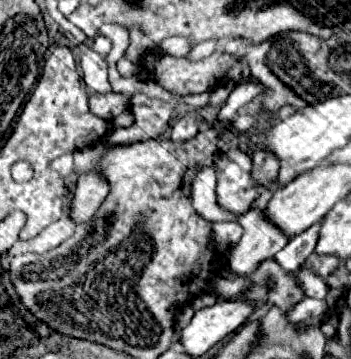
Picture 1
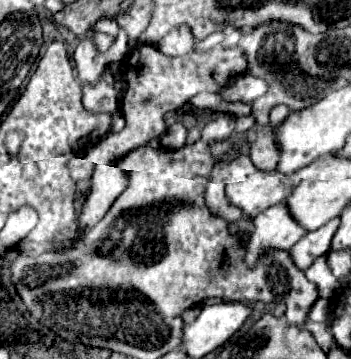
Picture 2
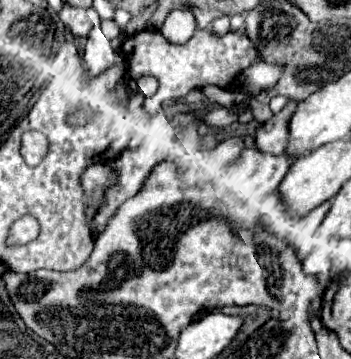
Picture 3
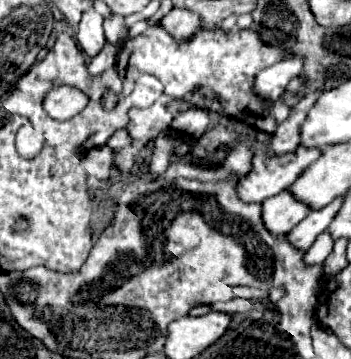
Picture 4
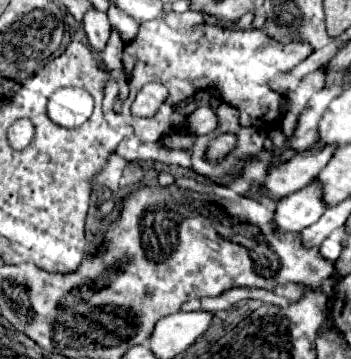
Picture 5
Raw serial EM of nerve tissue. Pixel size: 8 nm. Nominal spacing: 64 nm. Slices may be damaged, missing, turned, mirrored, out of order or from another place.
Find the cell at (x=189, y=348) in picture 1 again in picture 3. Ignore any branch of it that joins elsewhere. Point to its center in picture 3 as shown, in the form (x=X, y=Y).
(x=200, y=343)

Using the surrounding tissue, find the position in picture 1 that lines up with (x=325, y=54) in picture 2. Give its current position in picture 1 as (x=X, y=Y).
(x=333, y=54)

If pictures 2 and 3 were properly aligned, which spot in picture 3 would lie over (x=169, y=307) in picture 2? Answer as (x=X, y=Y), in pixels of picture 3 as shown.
(x=171, y=317)

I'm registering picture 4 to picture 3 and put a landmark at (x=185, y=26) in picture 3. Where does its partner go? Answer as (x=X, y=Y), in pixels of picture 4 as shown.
(x=188, y=31)

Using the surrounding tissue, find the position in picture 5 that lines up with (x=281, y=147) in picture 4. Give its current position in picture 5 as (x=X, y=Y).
(x=288, y=152)

